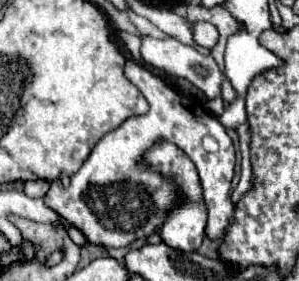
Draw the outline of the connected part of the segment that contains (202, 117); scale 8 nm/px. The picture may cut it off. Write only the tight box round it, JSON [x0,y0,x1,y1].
[45,30,235,248]

